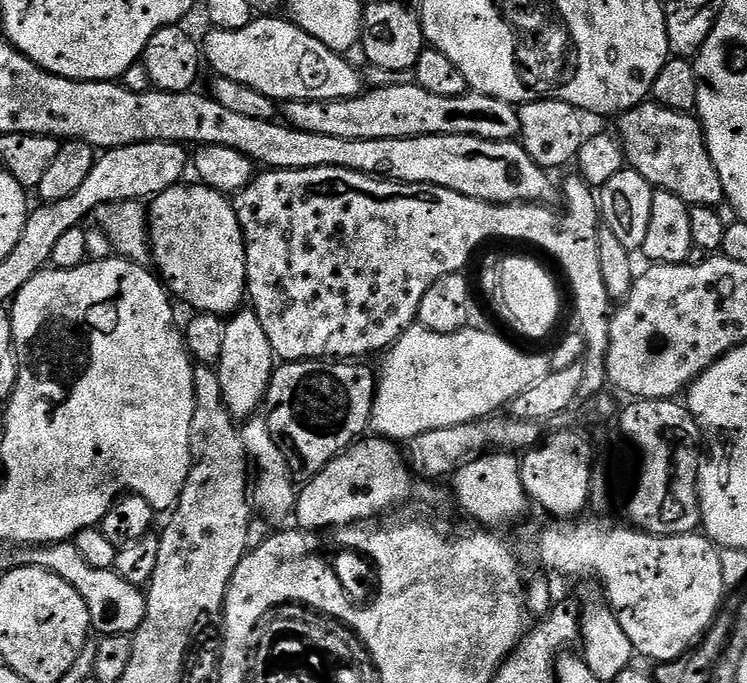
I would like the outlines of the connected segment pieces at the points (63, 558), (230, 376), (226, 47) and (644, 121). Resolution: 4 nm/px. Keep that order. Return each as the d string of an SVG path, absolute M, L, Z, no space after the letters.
M63 542L38 544L35 546L16 546L11 549L6 562L8 568L45 568L68 582L82 594L92 619L92 628L100 636L122 636L135 634L142 626L148 602L141 585L132 584L119 576L112 568L95 568L82 558L75 543Z
M241 310L226 323L226 342L222 345L222 358L218 365L222 382L222 398L237 421L255 417L265 403L272 374L277 367L277 357L272 354L270 338L258 322L255 312Z
M272 14L263 18L253 18L250 26L242 26L242 30L218 30L212 28L209 36L202 40L202 56L213 68L213 73L222 78L231 78L233 82L242 82L242 86L254 86L262 94L266 94L277 102L289 100L349 100L360 95L362 85L356 68L341 53L331 52L317 38L312 37L304 29L292 23L288 18L275 20Z
M645 102L628 112L621 112L618 123L620 123L618 139L624 147L625 161L638 174L642 174L642 178L646 178L646 182L650 182L653 189L678 194L678 198L697 208L716 208L725 203L722 178L718 178L718 170L710 158L710 150L704 137L704 127L700 125L695 115L675 112L655 102Z

